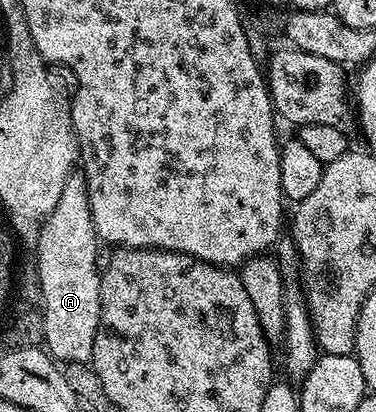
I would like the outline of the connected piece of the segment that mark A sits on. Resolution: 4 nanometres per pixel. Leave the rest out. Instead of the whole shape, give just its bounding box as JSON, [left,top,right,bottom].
[37,171,100,365]

